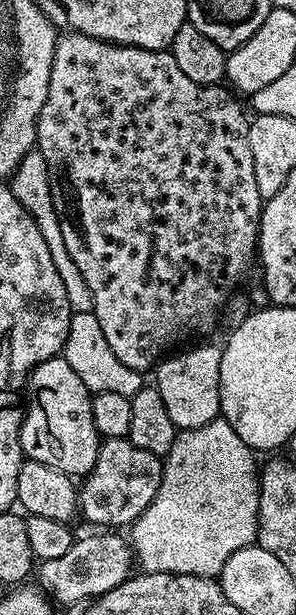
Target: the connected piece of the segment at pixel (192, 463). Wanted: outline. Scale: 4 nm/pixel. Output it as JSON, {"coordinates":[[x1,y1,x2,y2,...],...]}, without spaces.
{"coordinates":[[216,418,205,426,188,428,175,437,173,446,163,460,163,477,153,502,130,525,129,543,136,565,143,572,161,574,193,574,218,577,237,550,256,543,259,535,259,477,261,464,256,453,237,435,229,422]]}

